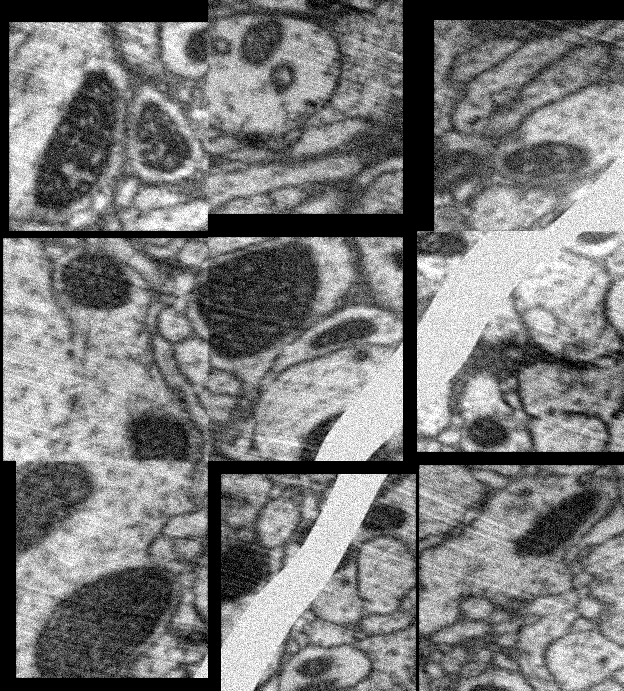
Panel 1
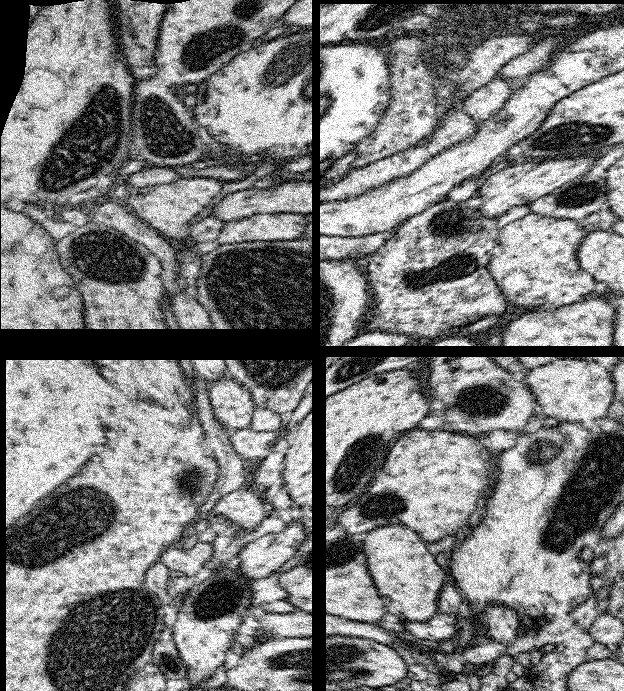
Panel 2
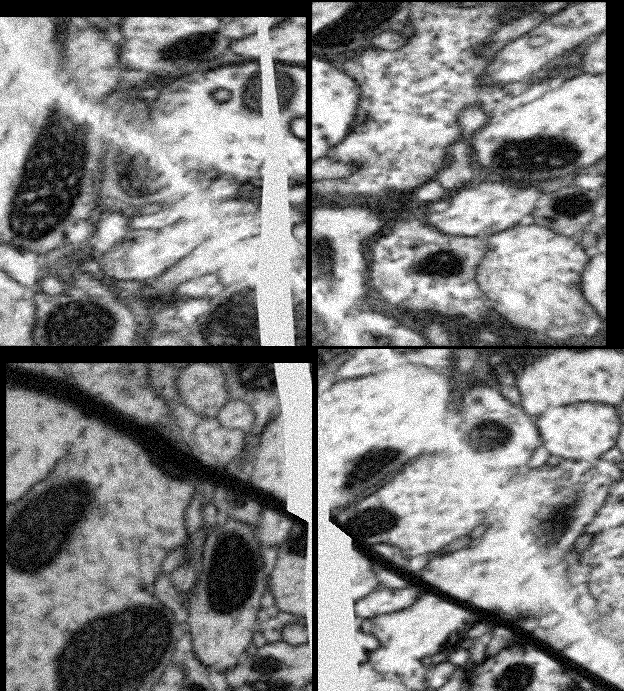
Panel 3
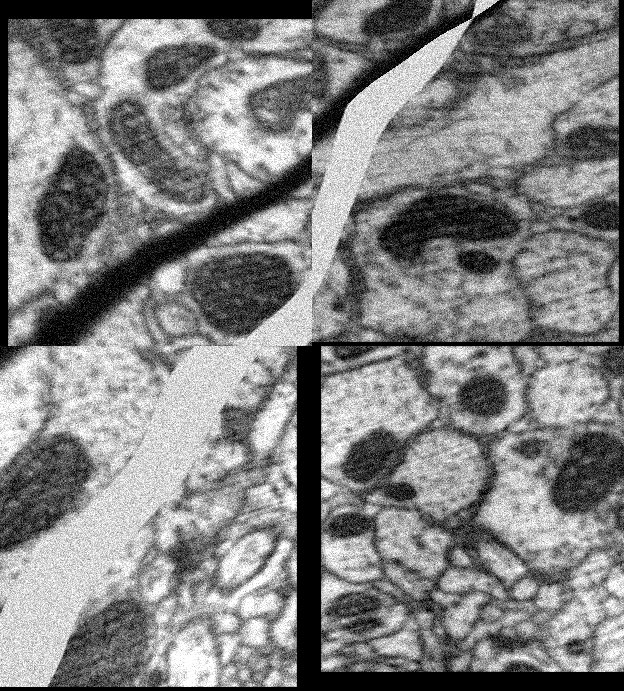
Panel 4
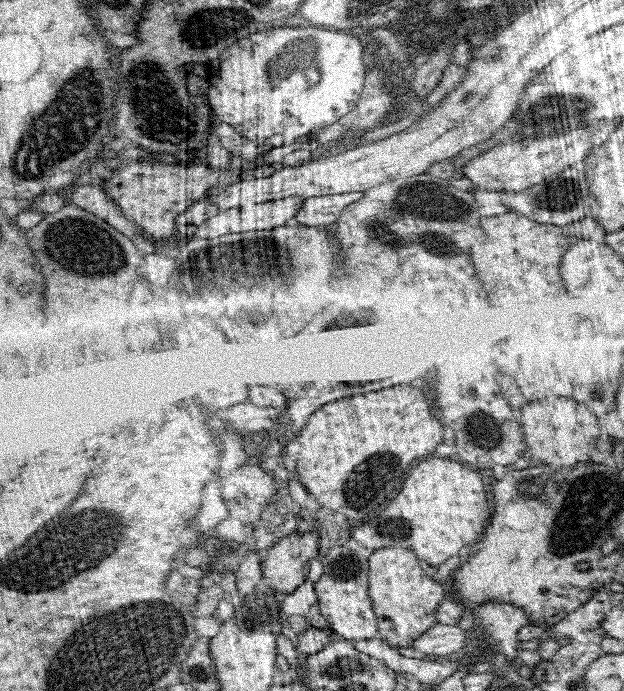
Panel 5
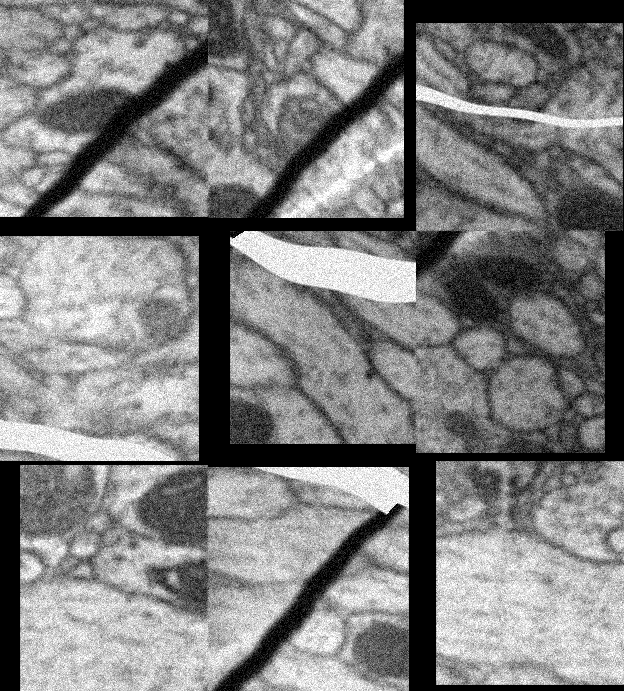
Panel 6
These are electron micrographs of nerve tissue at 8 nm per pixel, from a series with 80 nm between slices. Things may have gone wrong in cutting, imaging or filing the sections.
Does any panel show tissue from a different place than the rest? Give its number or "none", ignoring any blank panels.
6

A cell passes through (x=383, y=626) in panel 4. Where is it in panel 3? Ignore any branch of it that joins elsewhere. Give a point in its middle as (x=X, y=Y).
(x=276, y=671)

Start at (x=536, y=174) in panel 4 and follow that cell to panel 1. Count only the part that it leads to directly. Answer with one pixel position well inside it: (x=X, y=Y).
(x=499, y=214)

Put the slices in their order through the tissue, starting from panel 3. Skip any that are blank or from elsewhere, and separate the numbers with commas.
3, 1, 2, 5, 4

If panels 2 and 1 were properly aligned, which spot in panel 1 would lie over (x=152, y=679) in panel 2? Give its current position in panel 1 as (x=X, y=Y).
(x=164, y=656)

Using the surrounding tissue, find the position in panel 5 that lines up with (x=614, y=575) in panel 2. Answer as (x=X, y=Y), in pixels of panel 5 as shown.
(x=620, y=581)

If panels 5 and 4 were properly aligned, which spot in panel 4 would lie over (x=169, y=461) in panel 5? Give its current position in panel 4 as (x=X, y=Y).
(x=125, y=394)

